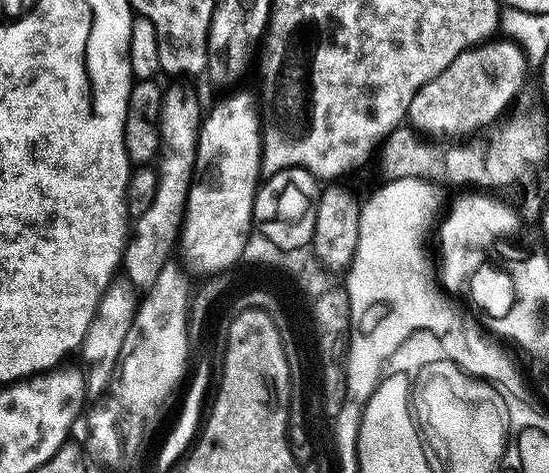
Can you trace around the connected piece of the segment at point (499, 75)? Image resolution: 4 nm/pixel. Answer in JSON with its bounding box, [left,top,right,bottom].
[408,37,527,137]

